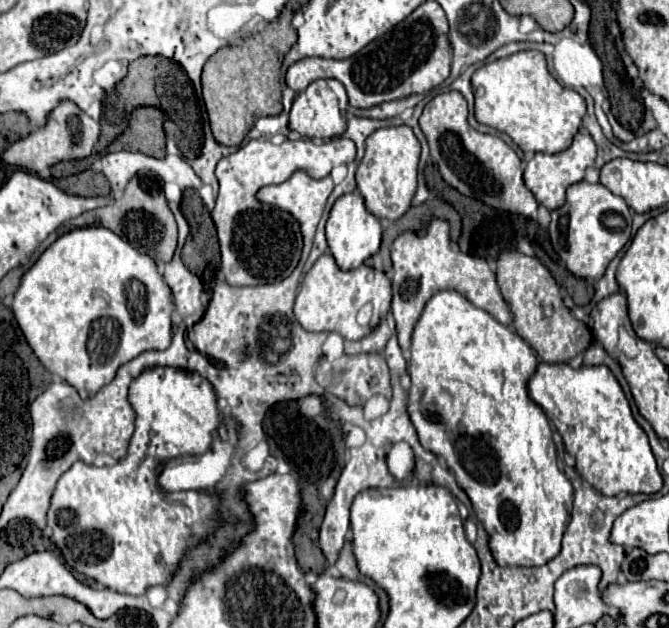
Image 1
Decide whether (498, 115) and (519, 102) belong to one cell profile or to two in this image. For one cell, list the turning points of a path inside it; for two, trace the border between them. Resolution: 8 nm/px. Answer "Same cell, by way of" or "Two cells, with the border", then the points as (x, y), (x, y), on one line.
Same cell, by way of (510, 113)

